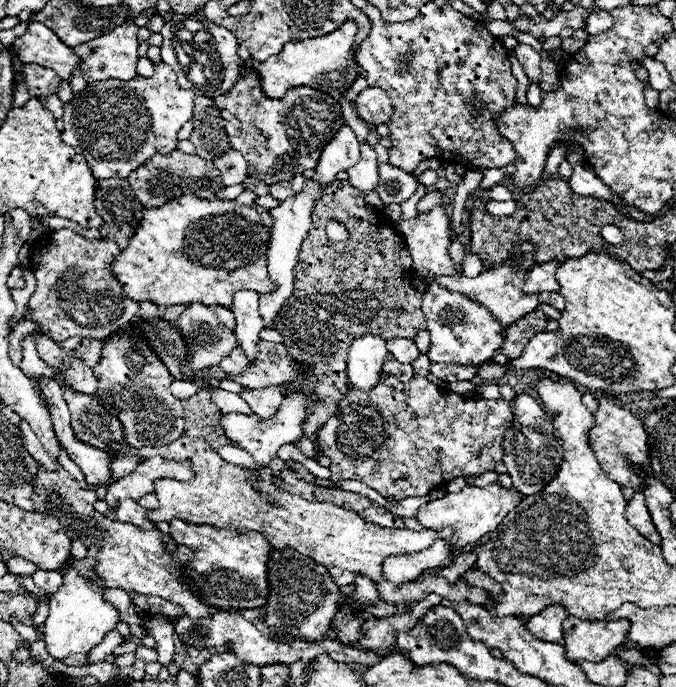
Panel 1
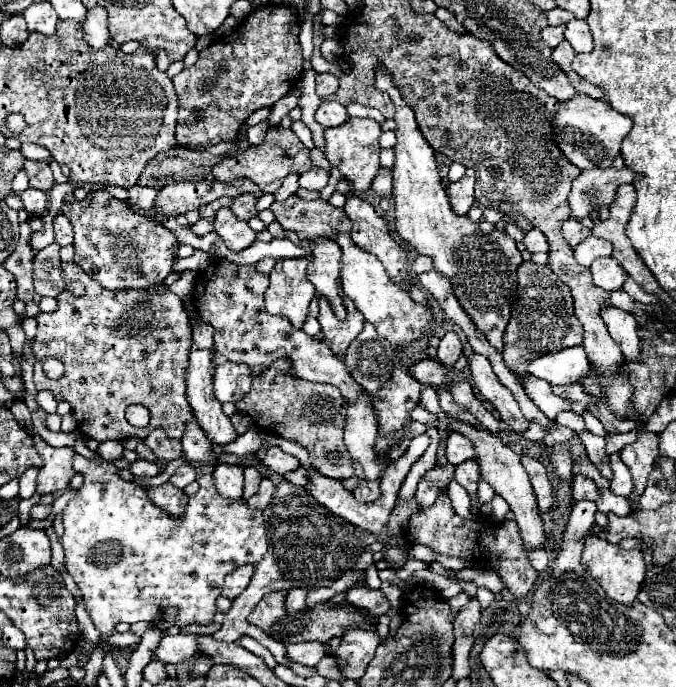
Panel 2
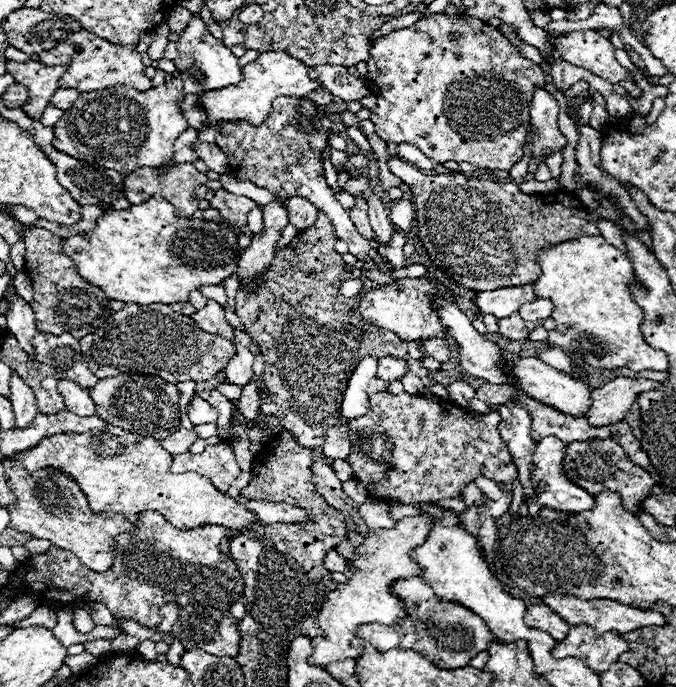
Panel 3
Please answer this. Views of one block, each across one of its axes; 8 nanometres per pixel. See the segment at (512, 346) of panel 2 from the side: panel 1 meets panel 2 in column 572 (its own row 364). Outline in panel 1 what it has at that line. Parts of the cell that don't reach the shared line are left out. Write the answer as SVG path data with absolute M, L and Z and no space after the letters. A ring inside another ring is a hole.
M336 180L318 208L314 208L312 228L302 242L298 264L294 268L294 292L282 308L276 324L276 332L284 336L290 356L302 366L314 366L314 376L302 384L286 388L296 392L306 388L318 396L318 404L310 404L310 416L306 420L306 432L316 442L316 428L324 424L336 410L336 402L346 394L346 356L354 336L374 332L378 336L414 338L418 330L426 330L422 316L422 294L412 286L416 272L404 238L396 232L392 220L382 216L364 202L364 194L356 190L348 180ZM338 220L348 224L348 242L330 242L326 236L326 224Z

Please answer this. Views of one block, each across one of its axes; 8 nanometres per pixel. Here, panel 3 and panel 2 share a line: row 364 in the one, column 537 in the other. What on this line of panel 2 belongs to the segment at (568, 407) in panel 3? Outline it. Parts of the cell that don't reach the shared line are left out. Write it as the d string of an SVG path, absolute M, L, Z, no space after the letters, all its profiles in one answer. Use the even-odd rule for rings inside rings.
M450 420L450 424L454 426L456 432L464 434L466 438L472 440L472 444L476 446L476 452L478 452L478 464L480 464L480 470L482 470L482 476L492 484L492 488L496 490L496 494L500 494L510 510L514 512L516 516L516 522L518 522L518 528L520 528L520 536L522 536L522 546L524 550L536 550L536 548L544 548L546 546L546 534L544 534L544 526L542 526L542 518L540 518L540 510L536 506L536 496L534 496L534 490L532 490L532 484L530 484L530 478L524 470L524 466L520 464L520 456L516 452L512 452L508 446L502 444L502 440L488 432L488 430L476 430L474 426L468 426L464 422L456 422L456 420Z

